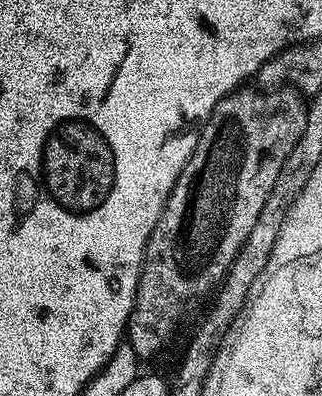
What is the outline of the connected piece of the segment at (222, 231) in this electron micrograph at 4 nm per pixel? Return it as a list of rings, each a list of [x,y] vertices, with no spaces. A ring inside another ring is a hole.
[[[239,88],[226,98],[222,98],[220,104],[216,104],[212,116],[205,119],[202,132],[198,135],[196,148],[192,152],[184,172],[180,172],[180,176],[168,196],[166,207],[156,224],[156,228],[150,233],[150,239],[146,245],[146,258],[142,261],[142,271],[140,272],[140,280],[136,288],[134,310],[130,314],[129,320],[126,321],[126,333],[124,335],[125,341],[130,349],[134,351],[135,359],[142,360],[142,358],[156,357],[173,340],[174,333],[177,332],[178,325],[182,322],[182,317],[185,314],[192,313],[197,308],[198,298],[204,297],[205,294],[207,296],[213,295],[218,287],[221,286],[222,281],[226,279],[228,268],[236,260],[244,240],[248,240],[248,232],[252,232],[253,226],[256,225],[256,219],[260,217],[260,211],[263,210],[264,203],[267,202],[268,196],[276,184],[276,178],[280,176],[280,168],[284,168],[284,160],[288,160],[288,156],[292,156],[292,148],[296,148],[296,140],[300,140],[300,136],[304,132],[306,106],[304,102],[301,102],[303,99],[297,93],[291,92],[286,88],[277,92],[263,92],[257,88],[246,89],[250,88]]]

